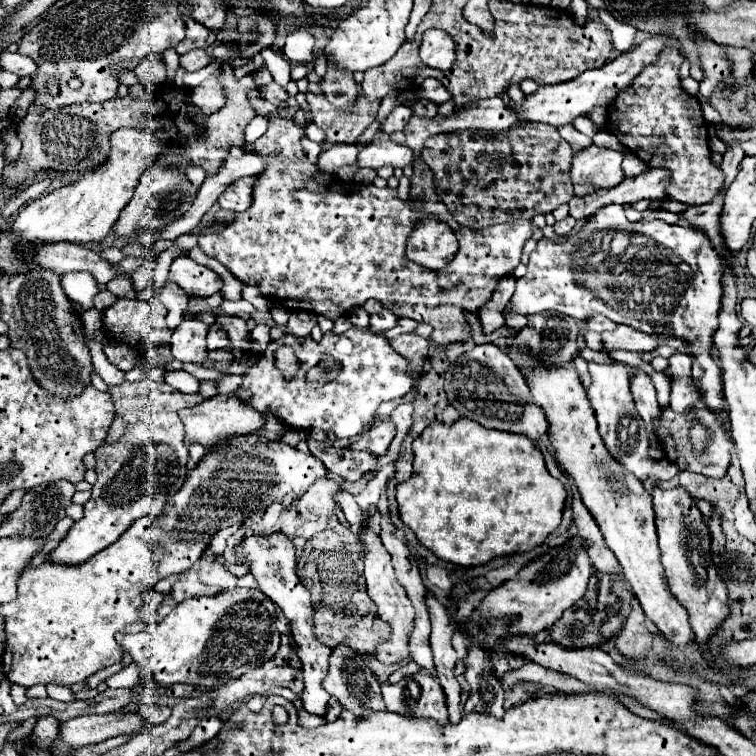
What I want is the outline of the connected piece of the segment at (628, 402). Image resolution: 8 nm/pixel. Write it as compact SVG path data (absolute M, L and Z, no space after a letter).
M589 361L589 375L591 375L591 387L587 389L587 395L597 415L599 433L603 435L603 441L607 443L607 449L611 451L611 455L615 455L615 459L619 459L619 463L623 463L639 479L653 477L653 481L661 483L674 477L679 469L671 461L668 459L651 461L647 457L649 437L647 437L643 419L639 419L639 413L635 411L635 403L629 391L629 373L625 365L621 363L599 365L599 363Z

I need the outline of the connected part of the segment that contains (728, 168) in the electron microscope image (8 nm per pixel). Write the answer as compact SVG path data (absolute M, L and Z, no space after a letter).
M727 145L727 151L725 151L723 161L721 161L721 169L725 173L725 187L723 187L723 191L727 191L727 187L733 183L741 159L743 159L741 147L739 145Z

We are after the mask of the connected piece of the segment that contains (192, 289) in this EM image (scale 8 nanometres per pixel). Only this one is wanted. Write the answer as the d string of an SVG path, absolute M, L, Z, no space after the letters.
M179 257L173 261L169 271L169 281L179 285L187 295L197 295L197 297L209 297L221 291L223 287L223 281L215 271L197 265L191 257Z

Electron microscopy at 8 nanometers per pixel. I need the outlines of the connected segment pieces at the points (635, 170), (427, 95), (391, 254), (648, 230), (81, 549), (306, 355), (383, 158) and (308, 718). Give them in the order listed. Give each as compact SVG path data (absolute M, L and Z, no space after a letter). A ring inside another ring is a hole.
M635 153L625 155L625 159L623 159L623 171L625 171L625 177L635 177L635 175L643 173L643 169L647 169L647 165L645 165Z
M427 78L422 83L418 93L421 98L431 100L433 103L439 103L439 105L451 97L447 87L435 78Z
M271 113L269 115L269 127L267 127L267 133L255 141L251 145L251 151L257 153L257 155L265 155L267 157L267 167L257 175L255 183L253 183L253 195L251 195L251 207L243 213L237 213L235 219L231 223L227 223L223 227L223 231L217 231L217 233L211 233L211 235L201 235L199 237L199 247L205 255L217 259L219 263L223 263L241 283L245 285L255 285L261 289L261 295L267 297L267 299L275 299L275 301L285 301L285 299L291 299L295 301L295 305L289 305L291 311L309 311L309 313L315 313L315 315L323 315L331 321L337 321L339 317L347 315L349 309L353 307L361 307L367 299L377 299L381 301L381 305L385 309L389 309L395 317L409 317L409 319L415 319L419 323L429 323L433 327L433 333L431 333L431 341L435 341L437 345L445 347L449 343L465 343L471 339L471 325L467 323L467 319L463 317L465 311L477 315L479 309L491 299L499 279L503 277L509 277L513 273L513 269L521 263L521 251L525 247L525 241L531 239L531 221L527 219L517 219L517 221L511 221L511 223L503 223L503 225L491 225L491 227L483 227L483 229L469 229L469 227L461 227L455 223L453 215L451 213L439 213L439 217L443 221L453 221L451 225L455 227L455 235L459 239L459 253L455 255L455 259L445 267L445 269L439 269L439 271L429 271L425 267L419 267L415 263L411 263L403 251L405 247L405 241L407 241L407 235L411 233L411 227L415 227L415 219L425 215L425 213L431 213L431 211L415 211L409 203L405 205L405 201L399 199L397 195L397 189L377 189L375 185L365 185L365 187L359 187L359 189L349 189L349 187L343 187L343 185L325 185L325 179L339 179L337 175L331 175L331 173L325 173L319 169L317 163L311 163L303 151L303 145L301 145L301 137L305 137L305 127L295 123L295 113Z
M603 207L579 233L569 235L563 243L555 243L547 237L537 243L527 265L527 275L517 281L517 291L509 307L519 309L523 315L559 311L579 321L603 313L611 321L631 325L643 333L681 337L687 341L687 355L693 357L695 387L717 419L729 425L723 415L725 401L721 367L711 357L723 293L719 277L721 255L699 231L681 225L667 225L659 219L631 223L625 219L621 207ZM619 233L631 237L631 257L613 251L611 243Z
M141 379L137 383L121 383L115 387L107 389L109 395L113 397L113 405L115 405L115 415L123 417L125 421L125 433L109 445L101 445L95 449L95 473L97 473L97 481L93 485L91 491L91 499L85 503L85 515L81 521L75 521L73 527L69 529L67 537L59 543L59 547L49 555L49 559L53 563L65 563L65 565L77 565L87 561L89 557L93 557L95 553L99 553L101 549L109 547L113 541L119 539L119 535L139 517L151 515L157 517L161 515L165 501L183 485L185 477L187 477L187 459L189 459L189 451L187 445L183 441L185 431L183 431L183 423L179 419L179 409L183 407L195 407L199 403L203 403L205 399L209 399L218 395L217 380L200 381L199 390L193 395L185 395L175 391L173 387L169 387L167 383L155 383L151 379Z
M351 327L343 335L325 333L321 343L315 343L311 337L303 341L293 335L283 335L279 341L271 341L267 353L249 369L247 375L243 375L241 387L253 393L249 405L255 407L261 415L265 415L265 411L271 411L273 417L283 419L289 427L295 429L311 429L311 427L319 427L323 431L333 429L335 435L343 439L359 435L361 429L365 429L365 425L371 423L375 409L383 401L399 399L411 391L415 379L407 377L407 371L399 375L399 361L403 361L403 357L395 355L395 351L391 351L389 341L385 337L375 335L373 331L359 331ZM277 345L289 345L297 355L299 371L289 381L275 367ZM323 355L329 361L337 363L341 371L333 381L313 389L305 383L307 381L305 373L319 361L323 361Z
M387 139L387 141L381 141L381 143L365 145L359 151L357 165L359 167L371 167L371 169L379 169L383 165L405 167L405 165L411 165L413 159L415 159L415 155L413 155L409 145L395 143L395 141Z
M303 709L297 711L297 717L299 717L301 727L319 727L325 723L325 719L319 719L317 715L307 715L307 711L303 711Z

